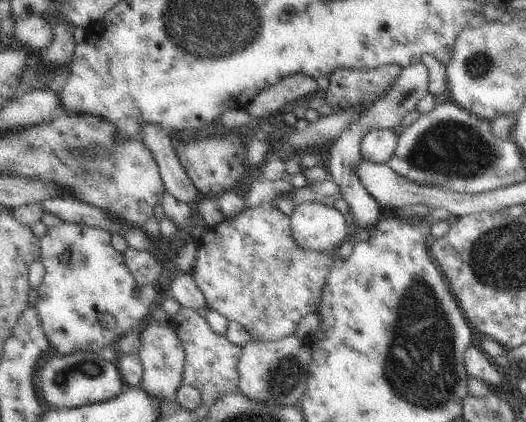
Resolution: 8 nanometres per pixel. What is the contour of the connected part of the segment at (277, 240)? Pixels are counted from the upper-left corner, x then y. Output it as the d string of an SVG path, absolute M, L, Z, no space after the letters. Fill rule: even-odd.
M267 202L207 228L197 244L197 259L191 275L205 296L207 311L217 311L229 322L240 323L253 340L260 342L276 342L293 336L299 321L317 312L323 287L336 259L336 254L301 249L291 235L290 217Z

